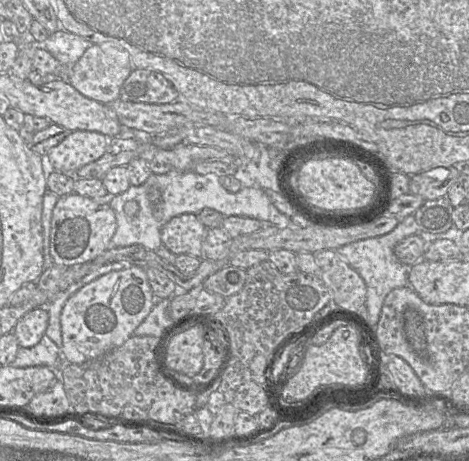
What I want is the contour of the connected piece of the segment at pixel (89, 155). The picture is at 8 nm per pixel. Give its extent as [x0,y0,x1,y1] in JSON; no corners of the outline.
[47,131,109,173]

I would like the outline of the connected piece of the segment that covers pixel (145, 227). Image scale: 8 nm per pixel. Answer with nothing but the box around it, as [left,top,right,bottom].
[109,171,305,251]

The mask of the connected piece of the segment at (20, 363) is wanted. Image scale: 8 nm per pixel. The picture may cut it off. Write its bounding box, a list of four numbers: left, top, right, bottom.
[10,334,71,373]

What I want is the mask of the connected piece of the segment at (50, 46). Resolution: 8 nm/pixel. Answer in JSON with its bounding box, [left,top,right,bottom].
[36,29,94,66]

